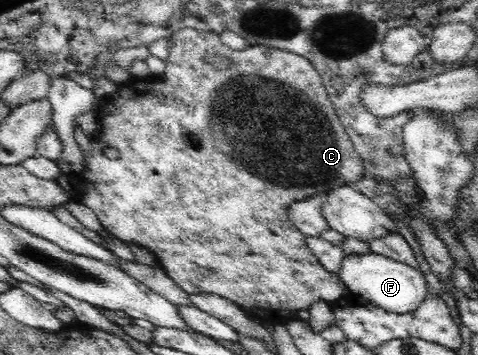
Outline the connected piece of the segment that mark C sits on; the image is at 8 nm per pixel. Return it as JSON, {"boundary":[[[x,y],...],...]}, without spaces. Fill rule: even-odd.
{"boundary":[[[181,27],[181,29],[179,29],[179,30],[178,30],[178,31],[177,31],[177,32],[175,32],[175,33],[173,33],[173,34],[172,34],[172,35],[171,35],[171,37],[169,37],[169,39],[170,39],[170,43],[172,43],[172,49],[170,49],[170,55],[168,55],[168,59],[166,59],[166,61],[165,61],[165,63],[166,63],[166,71],[165,71],[165,73],[164,73],[164,75],[162,75],[162,77],[156,77],[156,76],[153,76],[153,75],[151,75],[151,76],[150,76],[150,77],[149,77],[149,78],[146,78],[146,79],[145,79],[145,80],[138,80],[138,79],[135,79],[135,80],[134,80],[134,81],[132,81],[132,82],[130,82],[130,83],[129,83],[129,84],[126,84],[126,85],[122,85],[122,86],[121,86],[121,88],[120,88],[120,91],[119,91],[119,92],[118,92],[118,95],[116,95],[116,97],[110,97],[110,98],[104,98],[104,99],[102,99],[102,103],[101,103],[101,104],[100,104],[100,107],[99,107],[99,108],[98,108],[98,116],[99,116],[99,117],[100,117],[100,120],[101,120],[101,123],[100,123],[100,132],[99,132],[99,133],[98,133],[98,137],[95,137],[95,135],[94,135],[94,138],[92,138],[92,139],[90,139],[90,149],[86,149],[86,151],[83,151],[83,149],[81,149],[81,147],[79,147],[79,145],[78,145],[78,148],[80,148],[80,150],[82,150],[82,156],[84,156],[84,169],[82,169],[82,170],[81,170],[81,171],[80,171],[80,173],[72,173],[72,174],[70,174],[70,175],[69,175],[69,179],[70,179],[70,182],[71,182],[71,183],[72,183],[72,185],[74,185],[74,187],[76,187],[76,190],[77,190],[77,193],[76,193],[76,196],[77,196],[77,198],[76,198],[76,199],[75,199],[75,200],[76,200],[76,201],[78,201],[78,202],[80,202],[80,203],[82,203],[82,204],[84,204],[84,205],[85,205],[85,206],[86,206],[86,207],[88,207],[88,208],[90,208],[90,209],[91,209],[91,210],[92,210],[92,211],[93,211],[93,212],[94,212],[94,213],[95,213],[95,215],[96,215],[96,219],[97,219],[97,220],[98,220],[98,223],[99,223],[99,224],[100,224],[100,227],[101,227],[101,228],[102,228],[102,229],[103,229],[103,230],[106,230],[106,231],[107,231],[107,232],[110,232],[110,233],[111,233],[111,234],[112,234],[112,235],[113,235],[113,236],[115,236],[115,237],[116,237],[116,238],[118,238],[118,239],[119,239],[119,240],[122,240],[122,241],[123,241],[123,242],[125,242],[125,243],[128,243],[128,244],[129,244],[129,243],[132,243],[132,244],[136,244],[136,245],[140,245],[140,246],[142,246],[142,247],[145,247],[145,248],[146,248],[146,249],[148,249],[148,250],[149,250],[149,251],[150,251],[150,252],[151,252],[151,253],[152,253],[152,254],[153,254],[153,255],[154,255],[154,256],[155,256],[155,259],[156,259],[156,260],[157,260],[157,263],[158,263],[158,267],[160,267],[160,268],[162,268],[162,269],[163,269],[163,270],[164,270],[164,271],[165,271],[165,272],[166,272],[166,273],[167,273],[167,274],[168,274],[168,275],[169,275],[169,276],[170,276],[170,279],[172,279],[172,281],[175,281],[175,282],[176,282],[176,283],[177,283],[177,284],[178,284],[178,285],[179,285],[179,286],[180,286],[180,287],[181,287],[181,288],[182,288],[182,289],[183,289],[183,290],[184,290],[184,291],[186,291],[186,293],[189,293],[189,295],[194,295],[194,294],[201,294],[201,293],[208,293],[208,294],[216,294],[216,295],[217,295],[217,296],[220,296],[220,297],[222,297],[222,298],[224,298],[224,299],[228,299],[228,300],[230,300],[230,301],[232,301],[232,302],[234,302],[234,303],[235,303],[235,304],[236,304],[236,305],[239,305],[239,306],[240,306],[240,307],[241,307],[241,308],[242,308],[242,309],[243,309],[243,310],[244,310],[244,311],[245,311],[245,312],[246,312],[246,313],[247,313],[247,314],[248,314],[248,315],[249,315],[249,316],[250,316],[250,317],[253,317],[253,318],[254,318],[254,319],[257,319],[257,321],[259,321],[259,322],[261,322],[261,323],[263,323],[263,324],[265,324],[265,323],[267,323],[267,324],[268,324],[268,325],[273,325],[273,326],[274,326],[274,327],[276,327],[276,326],[277,326],[277,325],[278,325],[278,324],[279,324],[279,323],[281,323],[281,324],[282,324],[282,323],[284,323],[284,322],[285,322],[285,321],[287,321],[287,320],[289,320],[289,319],[293,319],[293,318],[295,318],[295,316],[296,316],[296,313],[297,313],[297,311],[300,311],[300,310],[308,310],[308,309],[309,309],[309,307],[310,307],[310,306],[312,306],[312,305],[313,305],[313,303],[314,303],[314,302],[316,302],[316,301],[330,301],[330,303],[331,303],[331,302],[335,302],[335,301],[338,301],[338,300],[339,300],[339,299],[340,299],[340,298],[341,298],[341,297],[342,297],[342,296],[346,296],[346,295],[347,295],[347,294],[348,294],[348,293],[350,293],[350,291],[349,291],[349,289],[348,289],[348,288],[347,288],[347,287],[346,287],[346,286],[345,286],[345,283],[344,283],[344,282],[343,282],[343,281],[342,281],[342,280],[341,280],[341,279],[340,279],[340,277],[339,277],[339,274],[338,274],[338,273],[330,273],[330,272],[329,272],[329,271],[328,271],[328,270],[327,270],[327,269],[324,269],[324,268],[323,268],[323,265],[322,265],[322,264],[321,264],[321,263],[320,263],[320,262],[319,262],[319,261],[318,261],[318,260],[317,260],[317,257],[316,257],[316,256],[315,256],[315,255],[314,255],[314,254],[313,254],[313,253],[312,253],[312,250],[311,250],[311,249],[310,249],[310,248],[309,248],[309,247],[308,247],[308,246],[307,246],[307,243],[306,243],[306,240],[305,240],[305,239],[306,239],[306,236],[305,236],[305,235],[304,235],[304,234],[303,234],[303,233],[302,233],[302,232],[301,232],[301,231],[300,231],[300,230],[299,230],[299,229],[298,229],[298,228],[297,228],[297,227],[296,227],[296,226],[295,226],[295,225],[294,225],[294,224],[293,224],[293,223],[292,223],[292,222],[291,222],[291,221],[290,221],[290,220],[289,220],[289,219],[288,219],[288,215],[286,215],[286,213],[287,213],[287,211],[288,211],[288,208],[287,208],[287,207],[288,207],[288,206],[289,206],[289,205],[290,205],[290,204],[291,204],[291,203],[294,203],[294,202],[296,202],[296,201],[303,201],[303,200],[304,200],[304,199],[307,199],[307,198],[310,198],[310,197],[313,197],[313,196],[315,196],[315,195],[317,195],[317,194],[320,194],[320,195],[322,195],[322,196],[323,196],[323,195],[324,195],[324,194],[328,194],[328,193],[329,193],[329,192],[330,192],[330,191],[331,191],[331,190],[332,190],[332,189],[335,189],[335,188],[336,188],[336,187],[337,187],[337,186],[340,186],[340,185],[347,185],[347,184],[350,184],[350,183],[351,183],[351,182],[356,182],[356,181],[358,181],[358,179],[359,179],[359,178],[360,178],[360,175],[361,175],[361,174],[362,174],[362,173],[364,173],[364,166],[363,166],[363,165],[362,165],[362,160],[361,160],[361,159],[360,159],[360,156],[359,156],[359,155],[358,155],[358,152],[356,152],[356,150],[355,150],[355,149],[354,149],[354,146],[353,146],[353,141],[352,141],[352,140],[351,140],[351,139],[350,139],[350,137],[349,137],[349,135],[348,135],[348,134],[347,134],[347,131],[346,131],[346,130],[344,130],[344,127],[343,127],[343,126],[342,126],[342,123],[341,123],[341,122],[340,122],[340,121],[339,121],[339,118],[338,118],[338,117],[337,117],[337,116],[336,116],[336,113],[335,113],[335,110],[334,110],[334,109],[333,109],[333,105],[332,105],[332,104],[331,104],[331,101],[330,101],[330,100],[329,100],[329,98],[328,98],[328,95],[327,95],[327,92],[326,92],[326,91],[325,91],[325,88],[324,88],[324,87],[323,87],[323,84],[322,84],[322,81],[321,81],[321,78],[320,78],[320,75],[319,75],[319,74],[318,74],[318,73],[317,73],[317,72],[316,72],[316,71],[315,71],[315,68],[314,68],[314,67],[313,67],[313,66],[312,66],[312,63],[311,63],[311,62],[310,62],[310,61],[307,61],[307,59],[304,59],[304,57],[296,57],[296,55],[292,55],[292,53],[284,53],[284,51],[276,51],[276,49],[270,49],[270,48],[268,48],[268,47],[265,47],[265,46],[264,46],[264,47],[262,47],[262,46],[260,46],[260,45],[257,45],[257,44],[256,44],[256,47],[254,47],[254,46],[248,46],[248,47],[247,47],[247,48],[246,48],[246,49],[244,49],[244,50],[242,50],[242,51],[233,51],[233,50],[232,50],[232,49],[230,49],[230,48],[228,48],[228,47],[227,47],[227,46],[226,46],[226,45],[224,45],[224,43],[222,43],[222,41],[221,41],[221,39],[220,39],[220,35],[218,35],[218,34],[216,34],[216,33],[215,33],[215,32],[212,32],[212,31],[209,31],[209,32],[204,32],[204,31],[200,31],[200,30],[196,30],[196,29],[191,29],[191,28],[182,28],[182,27]],[[210,59],[225,59],[225,60],[228,60],[228,65],[227,65],[227,67],[226,67],[226,68],[218,68],[218,66],[214,66],[214,64],[212,64],[212,62],[210,62]],[[104,147],[116,147],[116,149],[118,149],[118,151],[119,151],[119,152],[120,152],[120,156],[119,156],[119,157],[118,157],[118,158],[116,158],[116,159],[110,159],[110,158],[108,158],[108,157],[106,157],[106,156],[104,156],[104,155],[103,155],[103,151],[104,151]]]}

